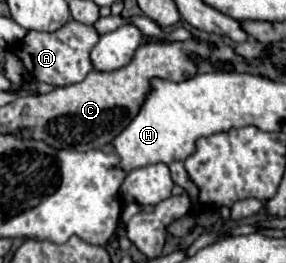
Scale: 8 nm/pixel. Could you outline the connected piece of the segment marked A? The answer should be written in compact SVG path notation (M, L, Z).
M70 20L56 32L28 32L22 42L18 42L18 56L24 62L26 70L40 82L54 86L70 86L82 82L92 70L90 50L98 42L98 34L94 26L86 26L82 22Z

